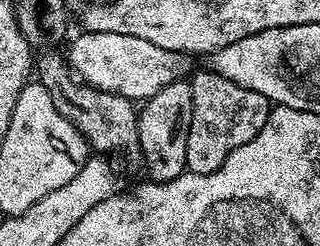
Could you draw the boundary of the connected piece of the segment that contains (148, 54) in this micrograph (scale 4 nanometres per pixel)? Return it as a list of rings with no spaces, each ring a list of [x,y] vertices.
[[[80,31],[80,34],[72,41],[72,46],[66,52],[66,60],[75,76],[85,85],[93,85],[95,89],[101,89],[107,93],[117,93],[133,103],[143,103],[152,97],[162,87],[166,87],[175,81],[185,80],[189,76],[189,58],[178,51],[166,51],[157,47],[146,39],[138,39],[138,35],[118,35],[117,33],[90,33]]]

